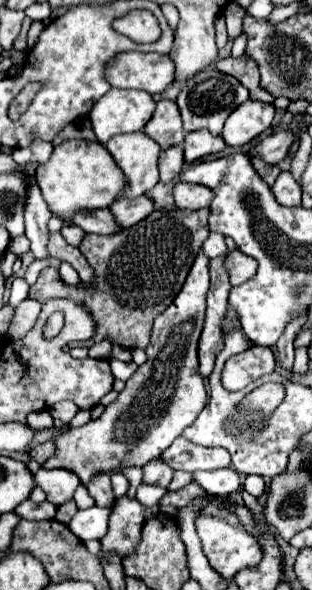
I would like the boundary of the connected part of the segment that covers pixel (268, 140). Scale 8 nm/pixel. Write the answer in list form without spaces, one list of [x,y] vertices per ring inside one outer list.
[[[289,130],[273,132],[273,134],[265,136],[263,140],[259,140],[259,142],[249,150],[247,156],[249,156],[249,158],[255,158],[255,156],[257,156],[257,158],[261,158],[261,160],[267,162],[267,164],[277,164],[277,162],[281,162],[281,160],[287,156],[293,140],[295,140],[295,136],[293,136],[293,132],[289,132]]]

